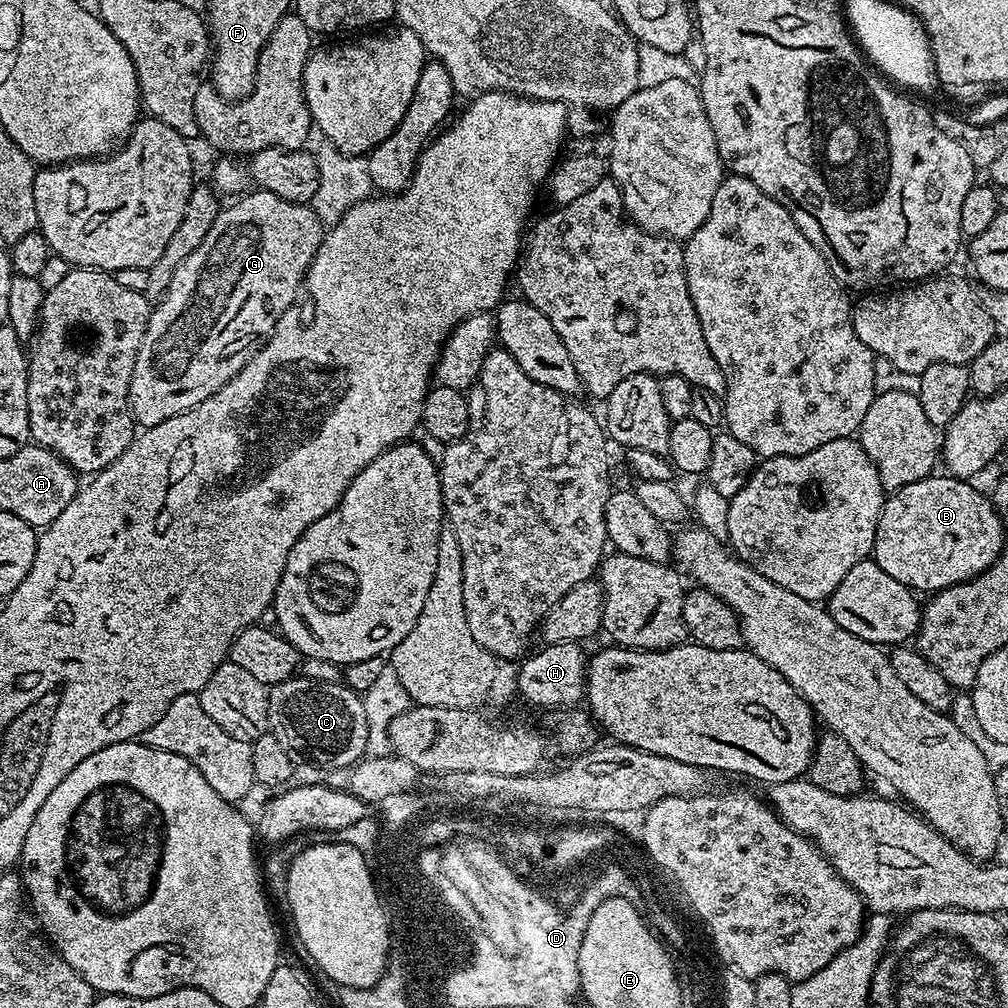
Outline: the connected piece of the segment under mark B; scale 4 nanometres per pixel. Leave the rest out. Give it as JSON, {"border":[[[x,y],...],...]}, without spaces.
{"border":[[[933,474],[891,493],[885,499],[884,509],[878,518],[871,559],[882,566],[890,578],[898,578],[898,582],[920,594],[940,592],[950,585],[966,582],[989,568],[1005,548],[1006,528],[1000,523],[991,499],[985,493],[983,496],[972,484],[975,483],[958,476]]]}

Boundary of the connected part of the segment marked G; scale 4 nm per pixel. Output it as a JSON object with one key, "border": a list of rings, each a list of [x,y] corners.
{"border":[[[259,190],[249,191],[229,204],[210,226],[202,246],[174,270],[168,292],[149,311],[148,329],[128,391],[128,408],[141,429],[158,426],[206,402],[247,366],[254,348],[248,340],[271,336],[282,313],[297,303],[296,295],[301,295],[310,262],[324,241],[325,225],[308,204],[295,204]]]}

